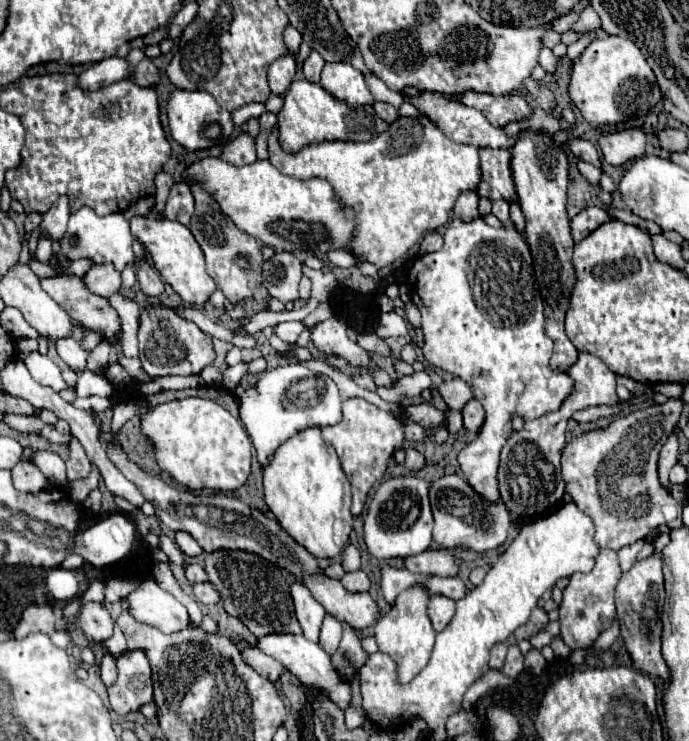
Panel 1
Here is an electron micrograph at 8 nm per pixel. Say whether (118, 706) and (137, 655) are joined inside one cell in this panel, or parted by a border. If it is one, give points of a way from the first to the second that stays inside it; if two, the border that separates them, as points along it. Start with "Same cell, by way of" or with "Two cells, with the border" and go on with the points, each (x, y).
Same cell, by way of (122, 677)

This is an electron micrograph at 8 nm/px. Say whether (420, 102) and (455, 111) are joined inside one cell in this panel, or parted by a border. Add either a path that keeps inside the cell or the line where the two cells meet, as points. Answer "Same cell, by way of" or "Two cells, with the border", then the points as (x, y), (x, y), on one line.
Same cell, by way of (438, 101)

